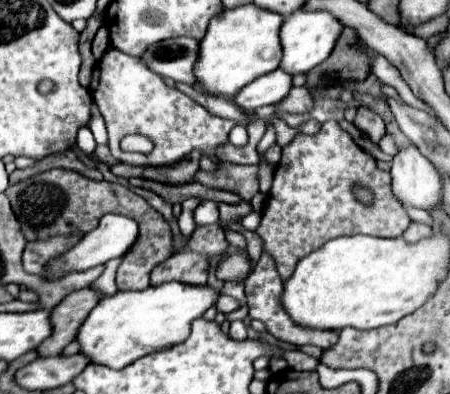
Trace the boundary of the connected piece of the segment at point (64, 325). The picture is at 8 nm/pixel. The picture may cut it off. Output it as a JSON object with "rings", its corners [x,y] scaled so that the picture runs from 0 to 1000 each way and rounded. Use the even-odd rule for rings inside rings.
{"rings":[[[182,731],[151,746],[120,787],[116,787],[116,822],[120,848],[98,863],[84,883],[89,904],[124,904],[133,898],[160,863],[169,863],[169,843],[178,838],[182,812],[204,792],[227,751],[213,751],[204,731]]]}

